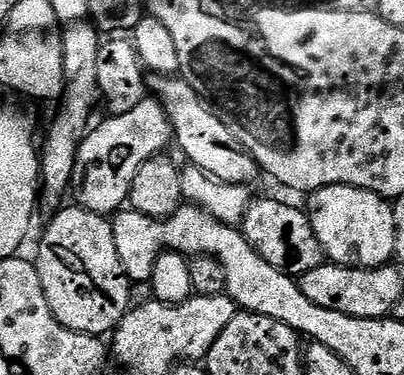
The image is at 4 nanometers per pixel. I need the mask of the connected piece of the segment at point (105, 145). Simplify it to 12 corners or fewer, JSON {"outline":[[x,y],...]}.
{"outline":[[152,95],[94,124],[79,147],[72,192],[113,215],[131,179],[174,140]]}

